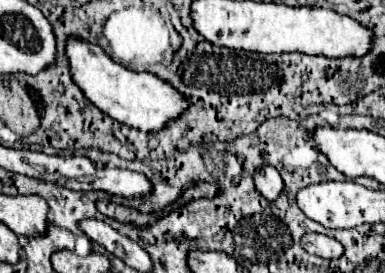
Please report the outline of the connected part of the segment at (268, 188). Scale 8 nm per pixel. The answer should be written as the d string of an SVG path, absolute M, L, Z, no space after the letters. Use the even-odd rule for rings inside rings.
M262 166L256 170L254 174L254 182L256 182L256 188L258 192L268 200L276 200L280 196L280 192L284 190L284 182L278 174L278 170L274 166Z

